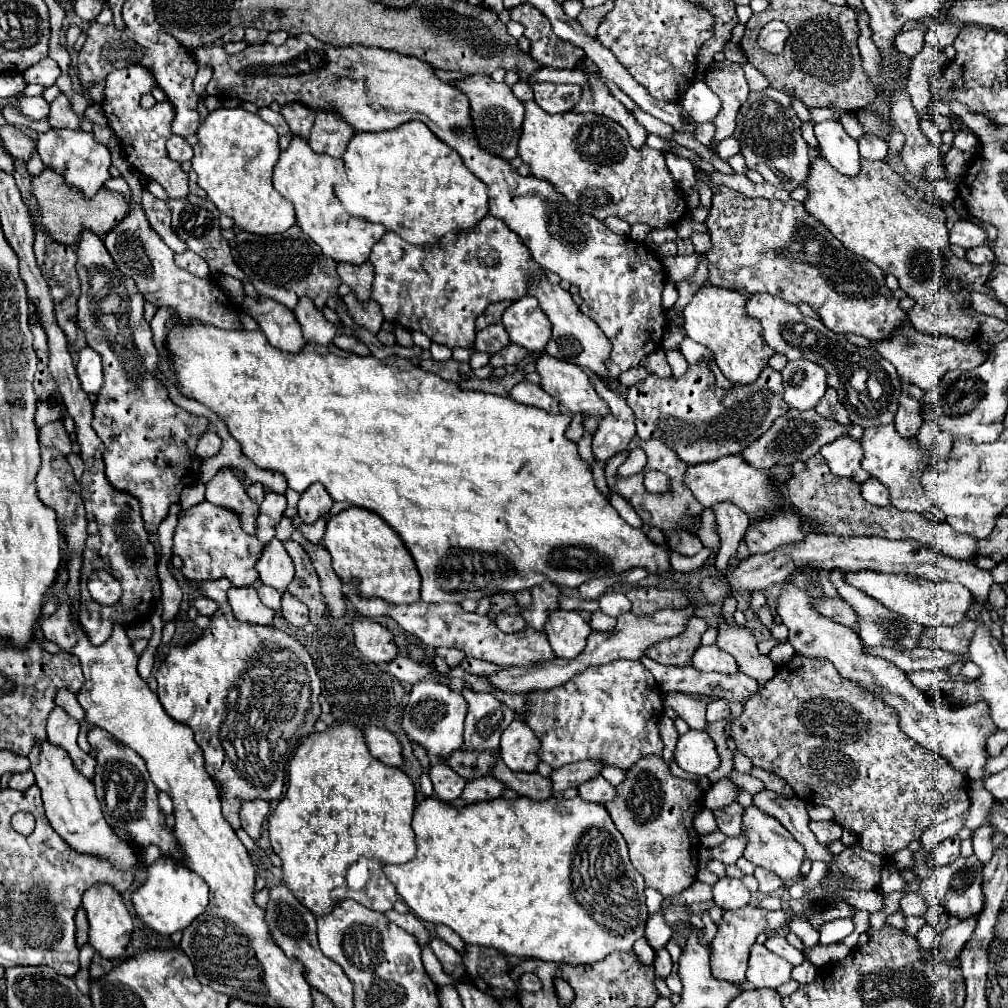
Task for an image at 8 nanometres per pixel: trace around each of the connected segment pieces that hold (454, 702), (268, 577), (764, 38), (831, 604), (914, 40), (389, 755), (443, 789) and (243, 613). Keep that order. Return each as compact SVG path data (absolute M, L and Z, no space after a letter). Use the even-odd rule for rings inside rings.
M424 679L416 683L410 691L408 705L402 715L402 729L410 737L410 741L422 745L428 753L446 757L464 745L464 717L466 717L466 701L460 693L442 685L434 679Z
M272 539L264 547L264 553L256 563L256 569L260 573L260 581L278 591L284 591L294 577L294 563L278 539Z
M766 23L766 27L762 27L762 31L758 35L758 45L764 51L778 55L784 49L788 35L790 35L790 31L788 31L786 23Z
M830 597L820 599L820 601L816 601L816 609L840 625L846 625L852 629L858 625L858 615L854 615L850 603L842 601L842 599L830 599Z
M912 29L912 31L902 31L896 37L896 45L902 53L914 57L922 51L924 47L924 31L922 29Z
M364 725L362 733L372 757L378 757L386 765L394 765L394 767L402 765L400 743L388 729L382 729L376 725Z
M444 761L436 763L430 769L430 779L434 783L434 795L442 801L452 801L458 799L462 789L464 789L464 779Z
M254 587L244 589L230 589L228 591L228 605L234 611L234 617L244 623L252 625L264 625L270 627L274 623L274 609L266 607Z

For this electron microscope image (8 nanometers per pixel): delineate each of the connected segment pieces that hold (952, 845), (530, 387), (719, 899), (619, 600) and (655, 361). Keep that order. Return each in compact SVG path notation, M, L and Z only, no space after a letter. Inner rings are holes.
M946 839L934 849L934 859L938 865L950 865L960 855L960 839Z
M522 381L518 383L512 391L510 391L510 397L522 405L534 405L534 407L540 407L548 413L560 413L558 409L558 401L552 399L546 391L542 391L540 385L534 385L530 381Z
M724 877L714 885L714 903L722 909L740 909L750 903L750 891L740 879Z
M606 593L600 597L600 609L606 615L622 615L630 609L630 601L622 593Z
M658 349L658 351L654 351L652 355L648 355L646 359L642 359L642 367L646 367L648 373L658 375L660 379L666 379L666 377L672 375L670 365L668 365L668 361L666 361L666 353L664 353L662 349Z

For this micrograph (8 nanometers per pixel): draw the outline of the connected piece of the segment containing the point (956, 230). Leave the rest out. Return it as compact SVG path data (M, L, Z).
M958 219L954 223L954 227L950 229L950 243L964 247L964 249L978 247L978 245L986 243L986 231L966 219Z

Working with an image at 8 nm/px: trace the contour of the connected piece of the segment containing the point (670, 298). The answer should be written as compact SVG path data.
M668 283L668 285L664 287L664 299L662 299L664 309L670 309L670 307L676 303L676 299L678 299L678 289L674 287L674 283Z

